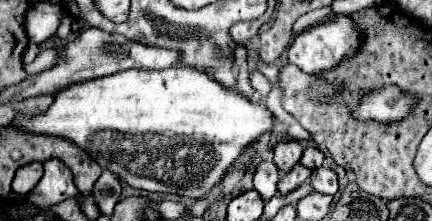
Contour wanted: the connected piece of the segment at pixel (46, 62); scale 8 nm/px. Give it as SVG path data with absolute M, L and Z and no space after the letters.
M50 48L50 50L42 50L40 56L32 62L32 64L24 64L24 68L28 70L28 74L38 74L38 72L44 72L52 66L56 66L60 60L60 54L56 48Z

